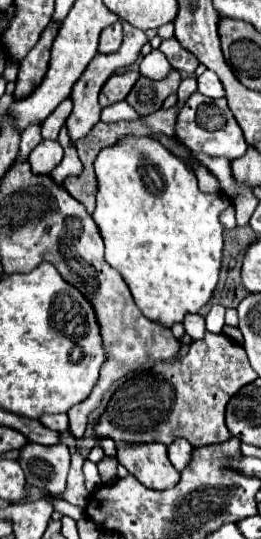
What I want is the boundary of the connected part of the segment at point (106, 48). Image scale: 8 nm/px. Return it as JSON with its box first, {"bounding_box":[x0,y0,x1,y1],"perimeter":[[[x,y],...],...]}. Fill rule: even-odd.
{"bounding_box":[98,23,122,53],"perimeter":[[[114,23],[110,27],[106,27],[106,31],[102,31],[100,35],[100,45],[98,45],[98,53],[116,53],[122,45],[122,23]]]}

